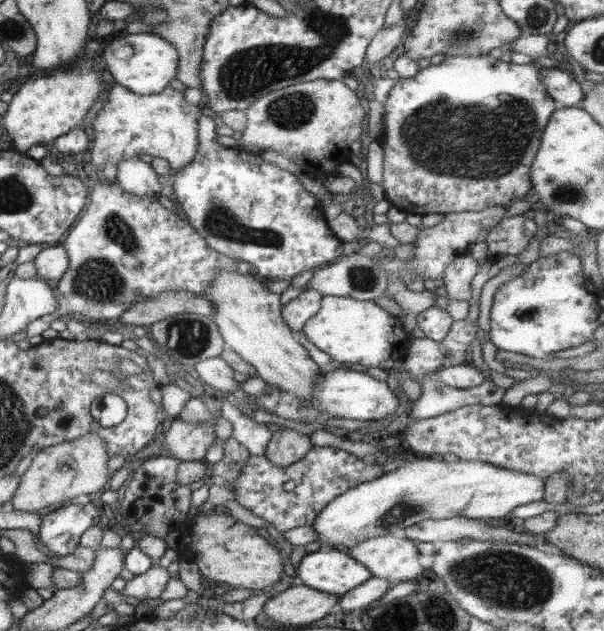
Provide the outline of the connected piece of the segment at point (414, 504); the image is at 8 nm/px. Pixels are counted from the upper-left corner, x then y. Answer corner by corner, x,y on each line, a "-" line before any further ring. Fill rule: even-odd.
418,456
412,461
405,462
393,472
356,485
330,501
317,514
317,519
311,528
321,541
321,549
336,549
333,545
346,545
352,548
360,541
392,533
397,528
411,527
423,519
451,519
461,516
481,521
491,519
506,521
514,507
543,499
544,482
545,479
539,479
531,473
517,473
482,461
447,462
441,458

